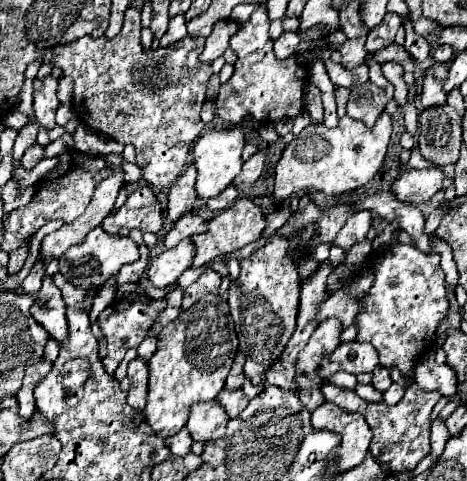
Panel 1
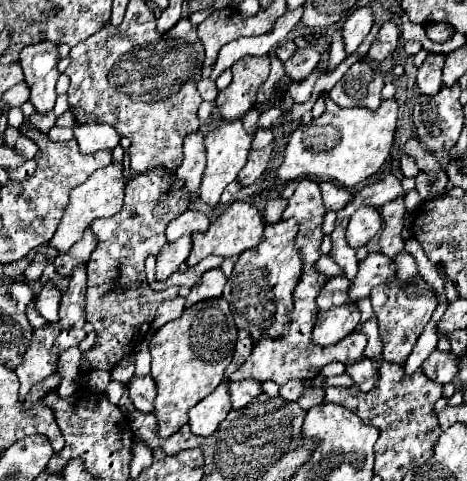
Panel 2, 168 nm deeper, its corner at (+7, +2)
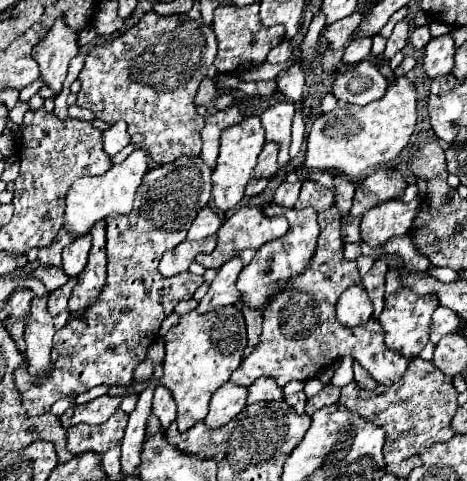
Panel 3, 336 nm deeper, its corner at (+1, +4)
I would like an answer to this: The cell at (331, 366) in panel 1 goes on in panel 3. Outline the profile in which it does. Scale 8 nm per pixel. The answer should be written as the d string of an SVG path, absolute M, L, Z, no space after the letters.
M307 180L301 186L299 200L295 208L315 208L317 222L319 222L319 240L315 256L311 258L305 272L285 290L275 294L271 300L271 310L263 314L263 332L255 350L239 364L239 368L231 374L231 382L239 386L249 386L259 376L275 378L279 386L285 386L291 380L311 380L323 368L331 366L333 362L351 356L357 360L378 384L393 384L401 379L409 360L399 358L399 354L391 352L383 342L383 328L379 322L369 320L363 326L347 330L335 322L335 302L339 294L355 284L361 282L357 264L343 258L343 240L339 234L341 228L341 214L335 206L335 196L331 190L321 186L315 180Z

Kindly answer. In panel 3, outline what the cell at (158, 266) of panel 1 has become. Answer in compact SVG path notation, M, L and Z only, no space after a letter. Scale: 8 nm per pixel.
M215 236L197 240L197 242L181 242L179 246L167 250L159 262L159 272L163 276L175 276L179 272L185 272L189 264L195 260L199 252L211 252L215 248Z

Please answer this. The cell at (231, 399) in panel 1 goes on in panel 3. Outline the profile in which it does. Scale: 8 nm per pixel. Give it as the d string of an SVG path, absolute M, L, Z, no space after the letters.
M257 378L249 386L247 404L253 404L253 402L271 402L271 400L281 400L281 398L283 398L283 390L277 386L275 380L271 380L271 378Z

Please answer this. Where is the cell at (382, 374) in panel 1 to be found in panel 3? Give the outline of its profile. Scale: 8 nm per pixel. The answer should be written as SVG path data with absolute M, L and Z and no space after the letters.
M353 362L353 372L355 372L355 382L357 382L363 390L375 390L375 388L377 388L377 382L369 376L369 372L367 372L359 362Z

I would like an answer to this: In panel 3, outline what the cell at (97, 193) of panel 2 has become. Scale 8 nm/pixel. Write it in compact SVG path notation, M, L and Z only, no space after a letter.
M133 150L121 164L113 164L105 174L85 176L77 180L67 192L67 210L65 210L63 228L77 238L87 234L95 222L105 220L109 214L129 214L133 210L135 192L141 186L145 172L149 170L147 162L149 158L145 150Z

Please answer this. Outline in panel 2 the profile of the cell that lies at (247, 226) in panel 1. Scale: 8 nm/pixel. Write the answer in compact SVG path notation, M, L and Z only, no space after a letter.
M233 202L211 226L205 234L195 234L195 242L193 242L193 250L191 256L187 258L187 266L195 266L199 264L203 258L217 254L217 256L229 256L229 258L237 258L239 254L243 254L249 248L255 248L261 240L263 240L263 228L265 222L259 214L259 210L247 202Z

